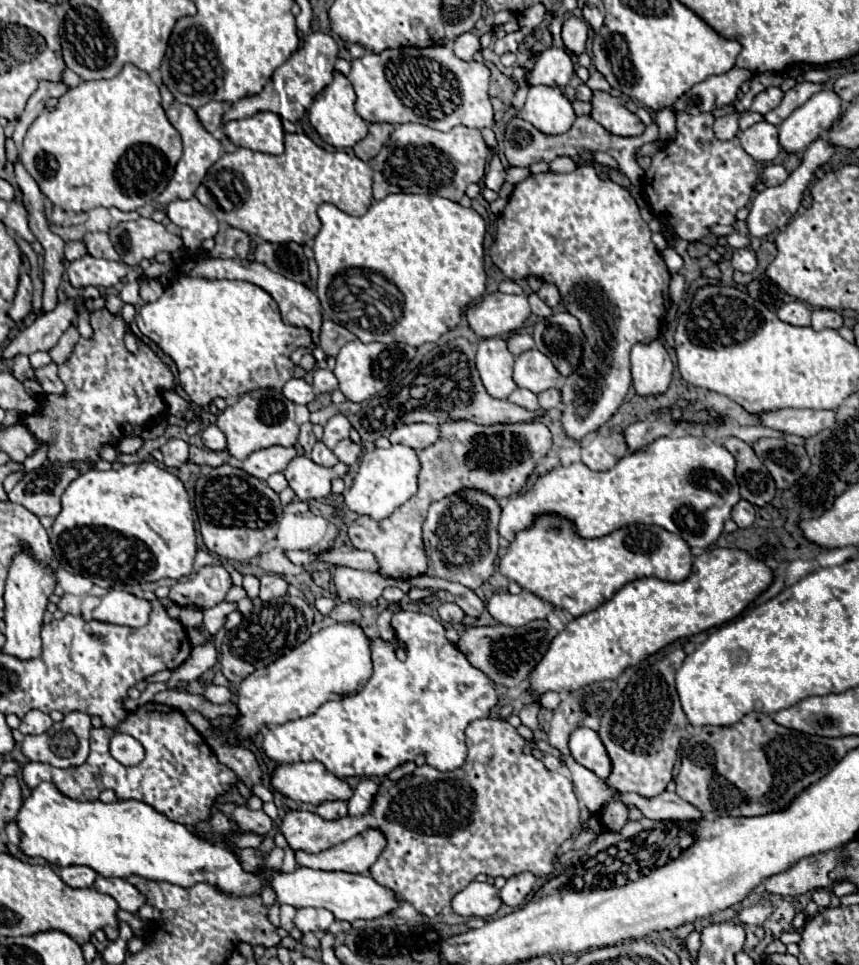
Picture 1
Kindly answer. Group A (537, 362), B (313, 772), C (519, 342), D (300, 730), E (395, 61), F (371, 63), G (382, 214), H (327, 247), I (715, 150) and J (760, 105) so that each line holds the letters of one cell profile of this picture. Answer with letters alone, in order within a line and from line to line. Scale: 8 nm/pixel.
A
B
C
D
E F
G H
I
J

